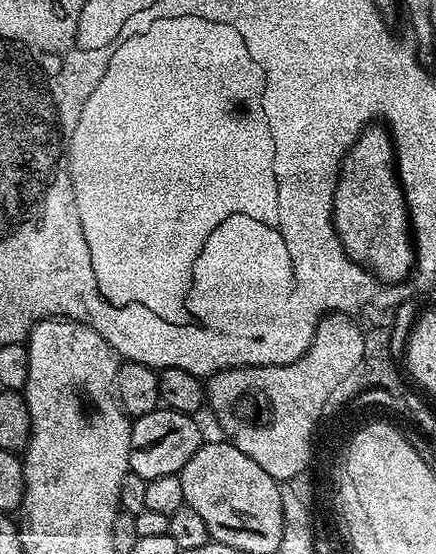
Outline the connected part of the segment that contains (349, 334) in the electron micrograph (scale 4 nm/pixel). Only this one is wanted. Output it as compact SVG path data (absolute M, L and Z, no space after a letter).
M329 312L318 322L314 330L314 338L302 354L289 364L282 366L266 366L265 368L227 368L225 372L216 372L207 377L206 380L206 404L216 415L220 428L225 432L227 439L242 454L254 458L266 474L270 474L278 482L285 482L291 476L299 472L307 473L308 465L305 463L308 458L309 433L312 432L313 421L328 396L328 384L326 384L326 372L328 372L328 354L336 352L336 342L360 342L356 328L352 326L353 317L346 312Z

